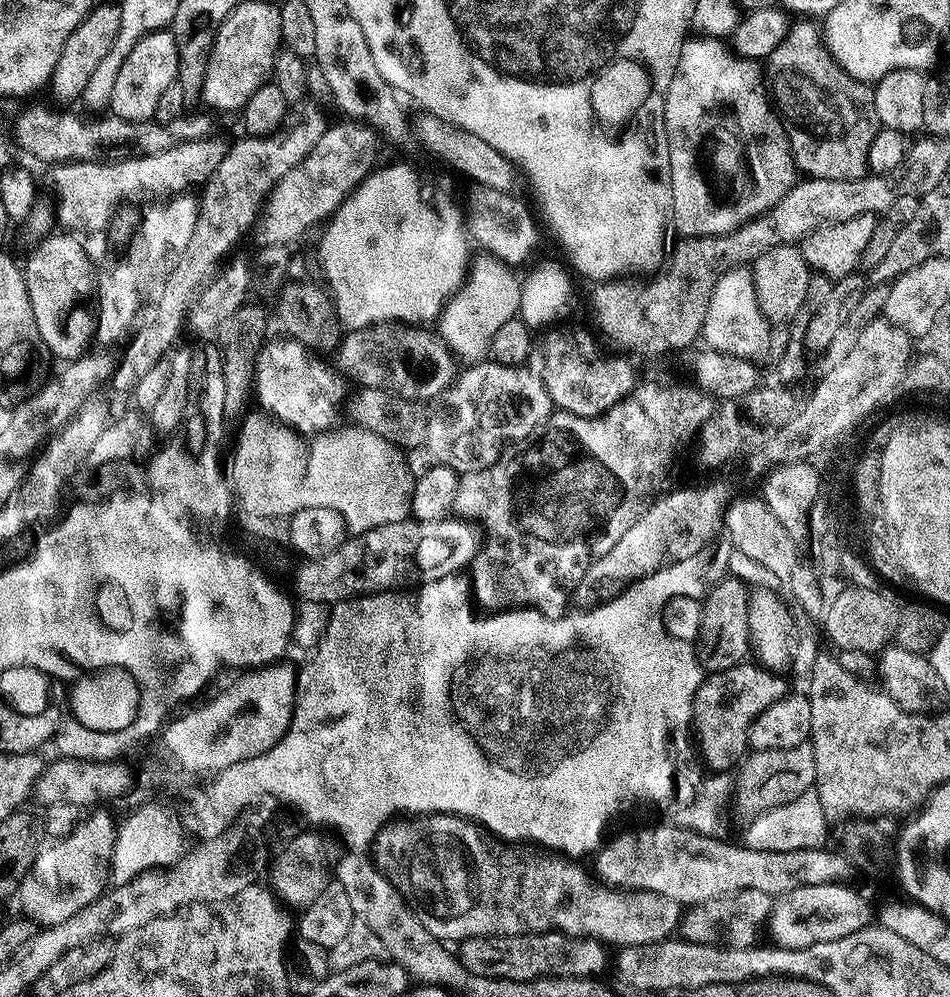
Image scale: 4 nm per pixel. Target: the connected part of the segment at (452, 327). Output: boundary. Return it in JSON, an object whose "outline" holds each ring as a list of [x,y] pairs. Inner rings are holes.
{"outline":[[[495,254],[471,261],[464,284],[444,305],[438,321],[438,335],[453,356],[468,360],[464,362],[483,361],[492,351],[494,334],[498,334],[506,322],[517,319],[522,280],[512,272],[515,271]]]}

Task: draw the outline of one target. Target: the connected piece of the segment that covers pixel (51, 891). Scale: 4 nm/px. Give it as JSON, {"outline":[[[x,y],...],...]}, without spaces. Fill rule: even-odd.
{"outline":[[[96,812],[93,816],[85,815],[70,835],[51,845],[53,848],[41,847],[34,858],[34,866],[30,866],[18,889],[23,915],[40,926],[66,922],[66,918],[88,908],[90,902],[104,895],[110,884],[117,827],[117,821],[112,821],[106,813]]]}

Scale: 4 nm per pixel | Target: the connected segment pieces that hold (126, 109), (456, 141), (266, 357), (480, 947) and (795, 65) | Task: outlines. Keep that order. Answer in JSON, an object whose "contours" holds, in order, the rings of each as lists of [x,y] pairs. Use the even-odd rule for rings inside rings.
{"contours":[[[[161,30],[146,34],[126,54],[126,62],[122,62],[122,70],[118,70],[118,78],[114,81],[114,94],[110,105],[111,115],[123,120],[150,120],[158,110],[158,98],[166,91],[166,86],[176,80],[178,74],[178,46],[174,34],[170,30]]],[[[420,114],[416,121],[411,121],[411,131],[418,139],[424,143],[424,148],[428,152],[433,152],[440,159],[445,160],[456,172],[461,172],[464,176],[469,176],[474,180],[474,184],[481,188],[498,190],[499,192],[515,193],[516,183],[521,183],[522,176],[515,164],[510,162],[490,142],[485,142],[483,138],[478,138],[478,134],[470,134],[470,130],[462,130],[462,126],[454,126],[437,116]]],[[[269,339],[256,356],[254,373],[254,400],[260,403],[265,413],[280,421],[285,428],[309,438],[337,427],[340,403],[343,402],[343,375],[331,363],[323,364],[317,353],[297,340]]],[[[530,932],[527,936],[503,938],[473,936],[471,940],[459,941],[458,948],[458,959],[468,973],[491,980],[543,980],[546,976],[596,978],[610,964],[609,949],[601,941],[566,936],[563,932]]],[[[804,18],[801,20],[803,20],[801,24],[793,23],[789,27],[788,33],[778,42],[775,50],[766,57],[766,64],[768,64],[768,88],[766,87],[766,92],[770,97],[771,103],[774,105],[775,111],[777,108],[780,111],[781,118],[784,119],[784,128],[788,131],[788,148],[792,151],[793,162],[804,171],[801,173],[813,180],[853,180],[865,175],[868,169],[870,142],[874,142],[877,131],[881,127],[881,122],[876,117],[876,111],[874,110],[874,91],[865,81],[854,78],[842,68],[840,63],[832,56],[832,51],[824,45],[821,29],[817,25],[815,28],[812,25],[815,23],[811,19]]]]}

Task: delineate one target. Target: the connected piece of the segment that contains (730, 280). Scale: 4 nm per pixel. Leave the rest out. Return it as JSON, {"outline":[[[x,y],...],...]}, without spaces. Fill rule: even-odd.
{"outline":[[[741,266],[722,274],[714,286],[714,294],[710,294],[710,306],[706,306],[706,318],[704,319],[704,330],[702,340],[711,351],[725,352],[728,356],[737,356],[753,362],[765,359],[770,350],[770,334],[772,324],[764,317],[758,306],[758,294],[754,290],[754,278],[747,267]]]}

